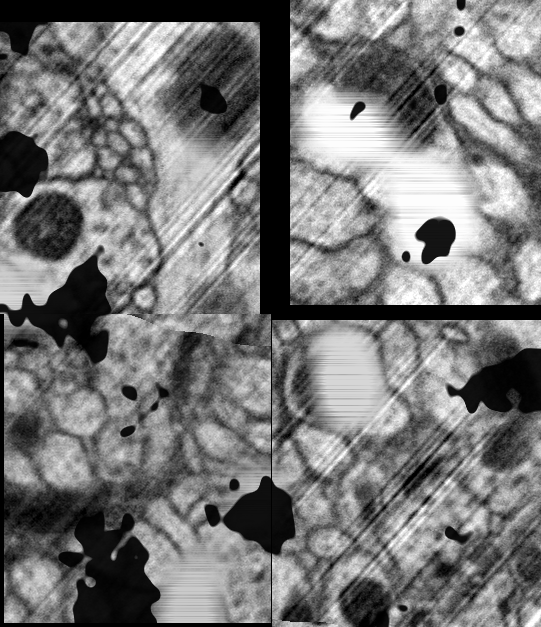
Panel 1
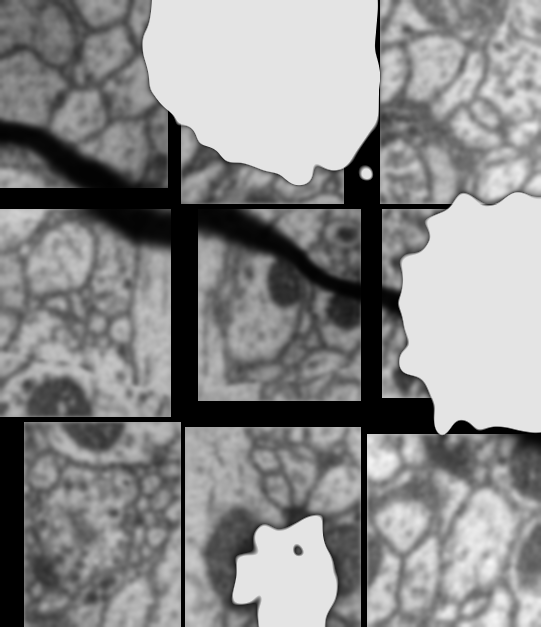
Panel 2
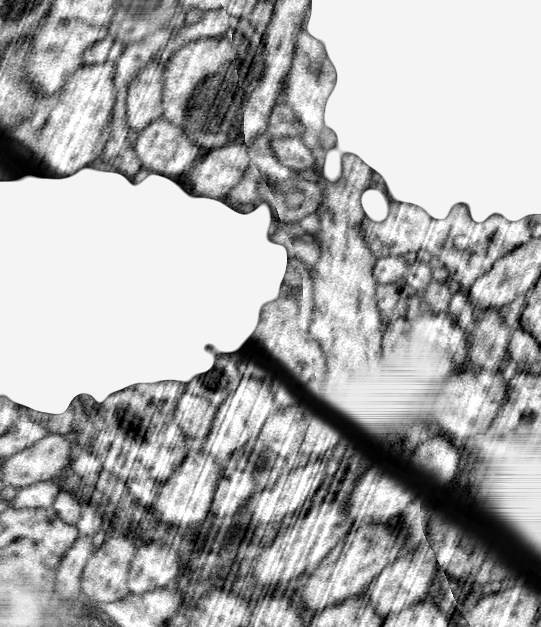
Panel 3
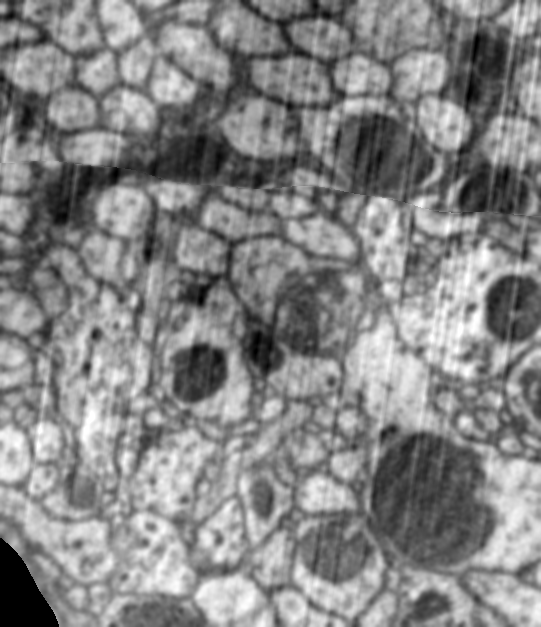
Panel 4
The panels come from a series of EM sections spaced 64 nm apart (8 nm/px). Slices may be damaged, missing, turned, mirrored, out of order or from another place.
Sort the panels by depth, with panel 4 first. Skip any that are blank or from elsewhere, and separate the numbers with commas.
4, 1, 2, 3

